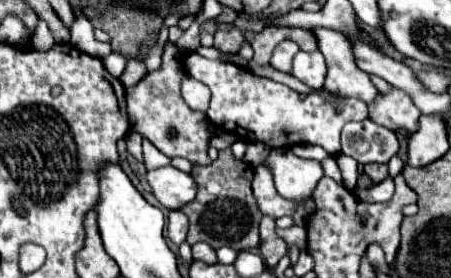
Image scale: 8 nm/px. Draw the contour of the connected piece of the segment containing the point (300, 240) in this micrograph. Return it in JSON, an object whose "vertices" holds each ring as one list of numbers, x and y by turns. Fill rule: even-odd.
{"vertices":[[292,226,292,228,286,228,286,230,280,230,280,228,278,228,276,232,278,232,280,238,286,240,288,246,296,244,300,250,306,248,306,228,304,228,304,226]]}

